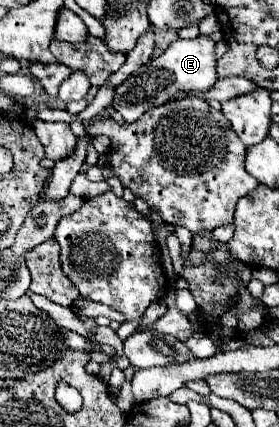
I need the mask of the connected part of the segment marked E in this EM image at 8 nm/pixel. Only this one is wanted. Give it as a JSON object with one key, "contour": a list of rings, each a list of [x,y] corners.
{"contour":[[[197,36],[195,40],[177,40],[161,56],[153,58],[133,76],[129,76],[121,86],[117,86],[113,108],[125,118],[125,122],[135,122],[149,108],[165,104],[177,92],[207,90],[217,80],[217,58],[215,42],[211,36]]]}

